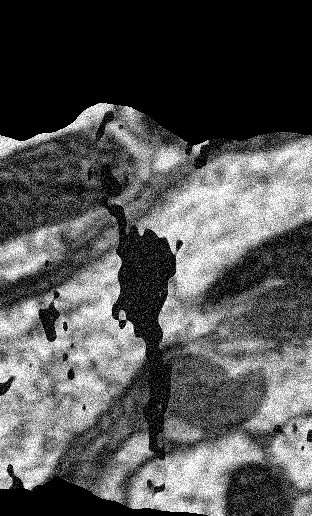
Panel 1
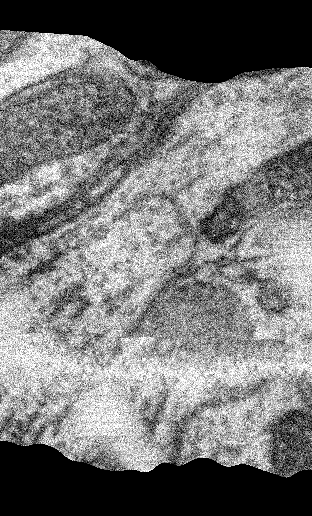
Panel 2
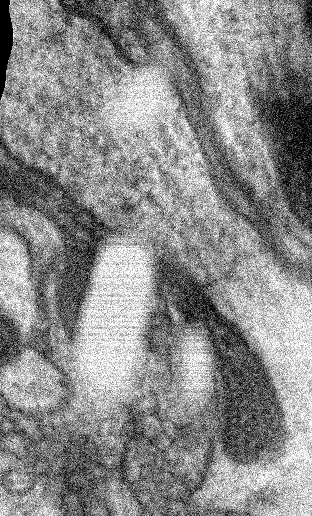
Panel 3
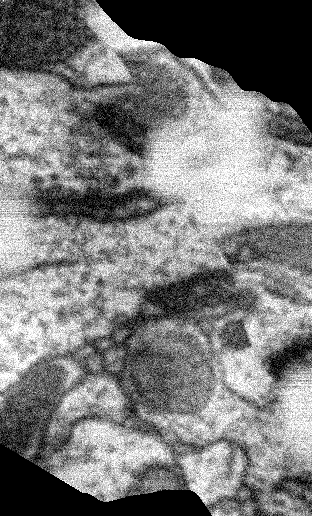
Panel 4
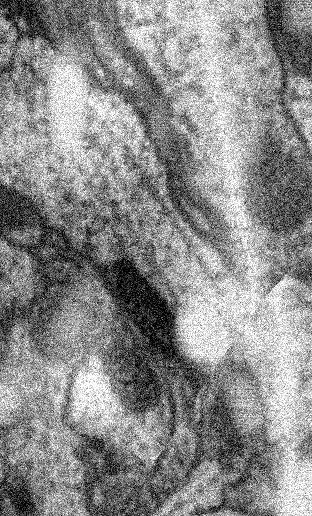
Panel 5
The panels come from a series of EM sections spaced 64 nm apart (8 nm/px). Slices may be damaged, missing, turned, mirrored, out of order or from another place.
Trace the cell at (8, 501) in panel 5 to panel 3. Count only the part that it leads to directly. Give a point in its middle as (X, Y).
(56, 482)

